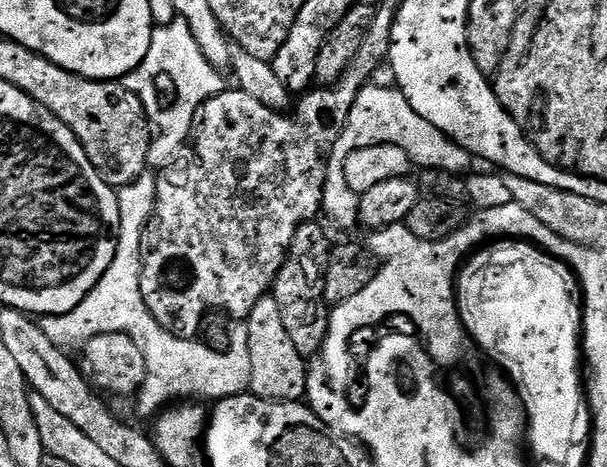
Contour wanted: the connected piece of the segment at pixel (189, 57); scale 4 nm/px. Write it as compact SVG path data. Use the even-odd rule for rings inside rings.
M184 21L165 22L153 29L150 52L146 52L146 60L142 60L136 70L127 74L122 84L130 92L134 92L134 96L138 96L138 100L144 105L144 113L149 123L158 131L160 146L158 142L150 150L155 161L157 158L160 164L167 163L170 152L179 150L188 141L192 133L192 121L200 105L226 89L226 82L220 74L223 73L212 66L206 56L202 56L198 40L194 40Z

